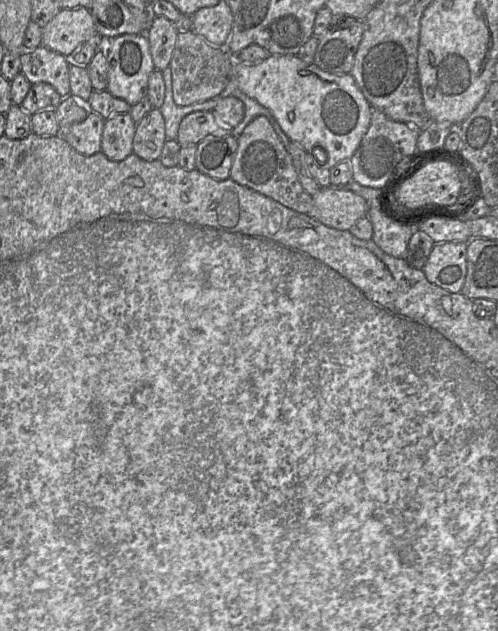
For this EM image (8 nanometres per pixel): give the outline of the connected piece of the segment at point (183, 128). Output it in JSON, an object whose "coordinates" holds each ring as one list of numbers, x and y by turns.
{"coordinates":[[197,111,182,119,176,140,181,147,197,145,207,136,228,136,231,134,231,130,220,124,211,111]]}

